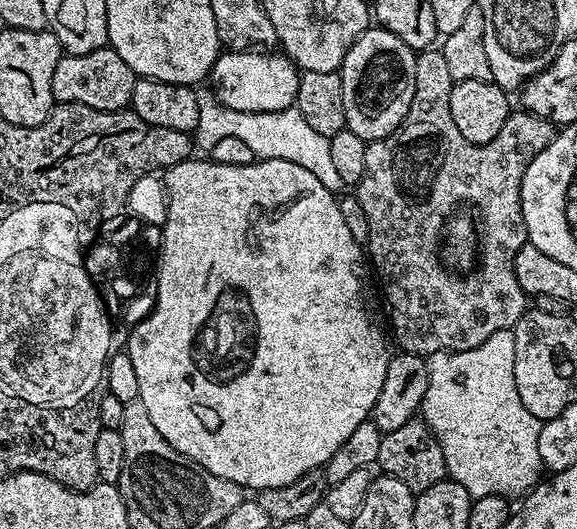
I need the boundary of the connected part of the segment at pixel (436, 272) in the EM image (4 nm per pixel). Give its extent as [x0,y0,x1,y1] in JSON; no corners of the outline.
[357,48,557,355]

